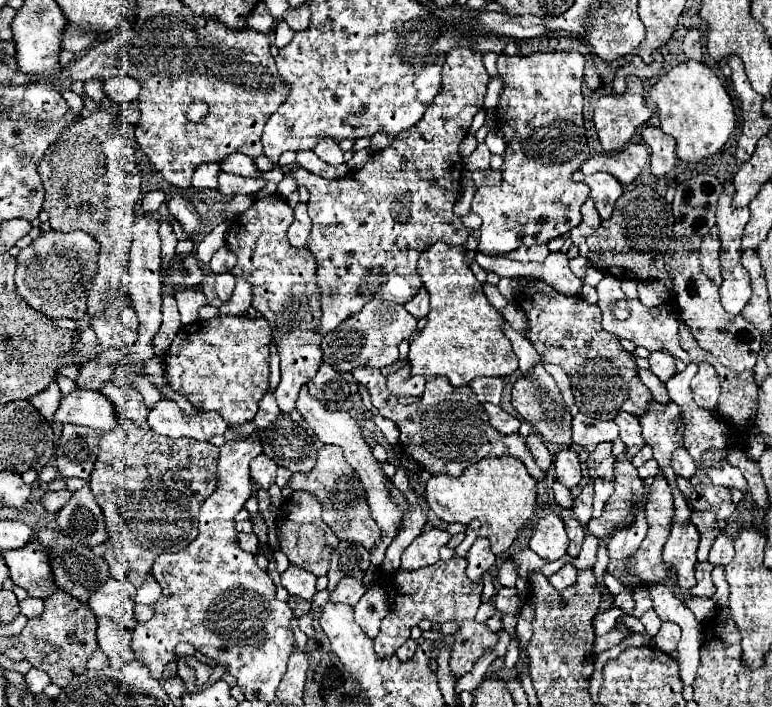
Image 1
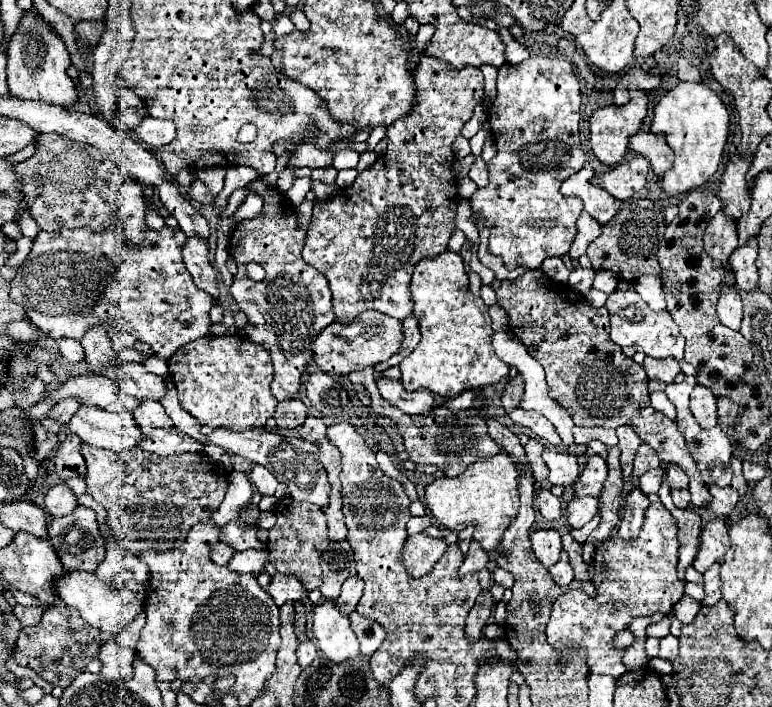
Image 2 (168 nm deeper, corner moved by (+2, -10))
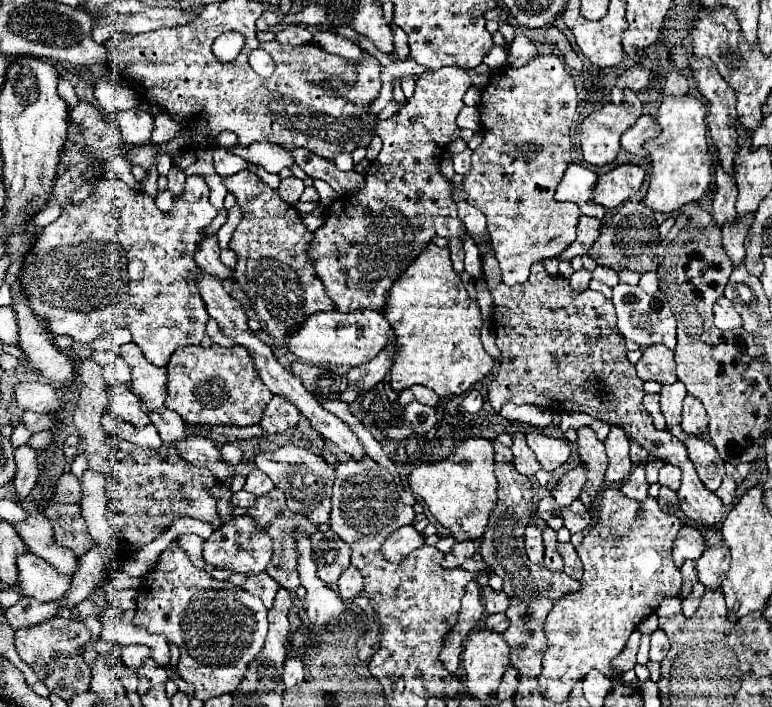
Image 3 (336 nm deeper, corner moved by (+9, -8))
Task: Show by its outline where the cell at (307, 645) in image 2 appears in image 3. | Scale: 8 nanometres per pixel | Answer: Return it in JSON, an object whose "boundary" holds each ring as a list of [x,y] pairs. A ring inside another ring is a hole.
{"boundary":[[[286,658],[284,674],[282,674],[286,690],[292,690],[296,684],[302,682],[302,678],[304,678],[304,664],[302,664],[302,660],[300,658]]]}

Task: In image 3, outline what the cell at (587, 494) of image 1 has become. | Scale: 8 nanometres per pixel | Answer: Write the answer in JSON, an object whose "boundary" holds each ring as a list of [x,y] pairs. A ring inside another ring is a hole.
{"boundary":[[[576,498],[570,506],[564,506],[564,508],[562,508],[562,518],[564,518],[564,526],[566,526],[572,534],[582,532],[582,530],[590,524],[590,520],[592,520],[590,510],[582,504],[580,498]]]}

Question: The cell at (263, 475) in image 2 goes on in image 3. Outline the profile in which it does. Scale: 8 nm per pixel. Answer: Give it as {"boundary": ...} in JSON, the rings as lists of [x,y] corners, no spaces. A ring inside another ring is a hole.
{"boundary":[[[252,470],[252,472],[246,476],[246,486],[244,486],[246,492],[252,492],[252,494],[256,494],[256,496],[264,496],[264,494],[268,494],[272,488],[274,488],[274,482],[272,482],[270,476],[264,474],[262,470]]]}

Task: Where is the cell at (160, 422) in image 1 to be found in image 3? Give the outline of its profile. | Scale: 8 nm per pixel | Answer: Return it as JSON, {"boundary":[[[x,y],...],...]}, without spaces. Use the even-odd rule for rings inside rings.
{"boundary":[[[116,384],[108,388],[108,396],[110,396],[110,404],[108,404],[110,414],[116,414],[118,418],[134,424],[136,428],[144,428],[150,424],[150,418],[138,406],[138,398],[124,384]]]}

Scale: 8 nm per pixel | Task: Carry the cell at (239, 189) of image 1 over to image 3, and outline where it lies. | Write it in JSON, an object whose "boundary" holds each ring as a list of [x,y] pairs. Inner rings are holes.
{"boundary":[[[172,168],[172,170],[168,172],[168,188],[170,188],[170,192],[172,192],[174,196],[182,194],[182,190],[184,190],[184,180],[186,180],[186,176],[184,176],[184,172],[182,172],[180,168]]]}

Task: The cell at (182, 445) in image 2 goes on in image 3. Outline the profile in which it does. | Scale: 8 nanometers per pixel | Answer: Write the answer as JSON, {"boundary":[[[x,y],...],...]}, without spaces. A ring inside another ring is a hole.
{"boundary":[[[184,436],[174,444],[174,448],[186,462],[194,466],[206,466],[218,482],[226,482],[226,478],[234,474],[232,466],[220,462],[220,448],[204,436]]]}

